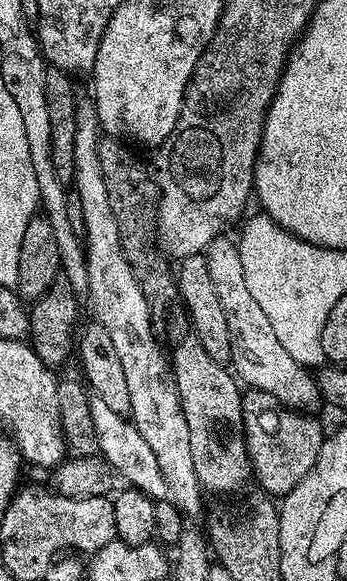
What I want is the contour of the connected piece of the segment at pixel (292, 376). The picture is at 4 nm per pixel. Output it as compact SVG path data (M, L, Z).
M218 238L210 242L204 253L207 258L207 270L211 270L211 282L215 285L215 294L219 297L219 303L227 314L227 330L231 330L231 368L238 381L249 388L258 388L275 398L286 408L291 408L306 414L316 413L317 407L322 407L321 391L317 389L317 381L314 373L305 365L295 362L293 355L275 338L275 329L271 327L271 321L267 314L259 307L259 302L251 294L247 287L247 278L243 278L243 262L241 261L241 249L236 243L233 244L226 238Z

